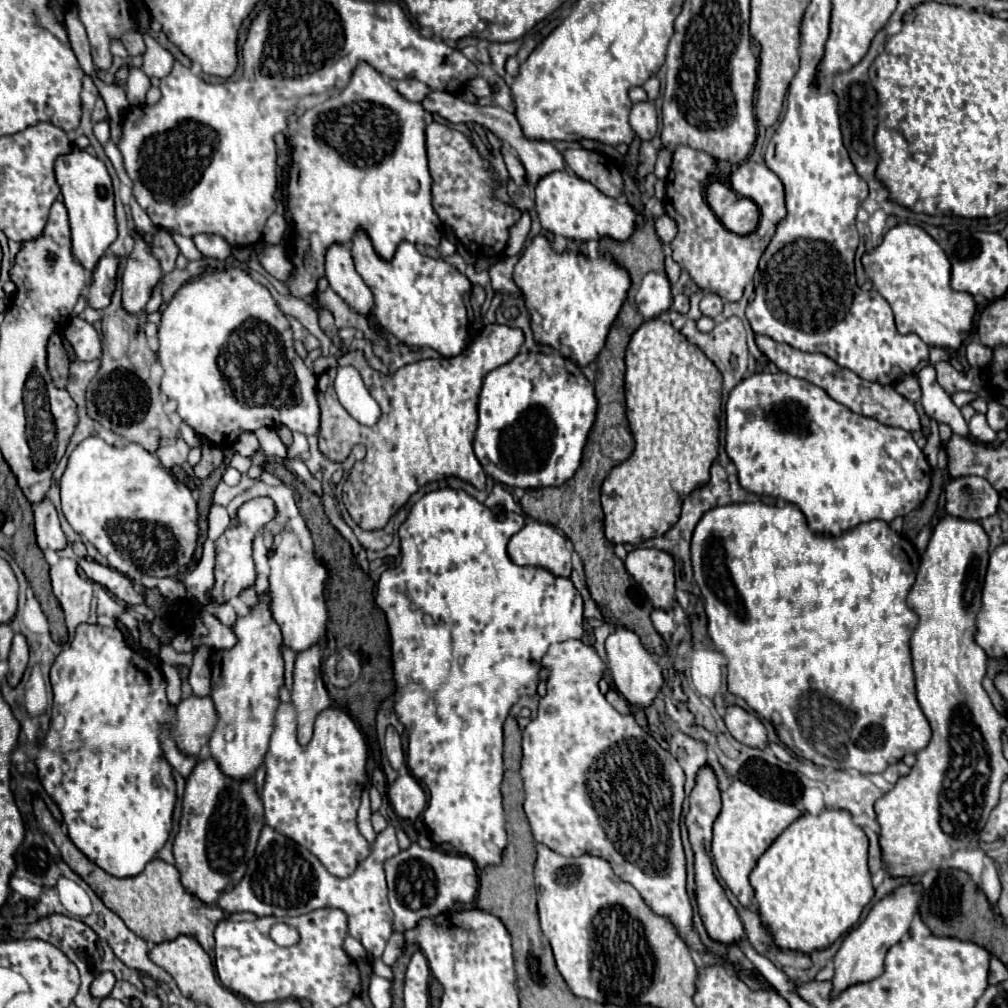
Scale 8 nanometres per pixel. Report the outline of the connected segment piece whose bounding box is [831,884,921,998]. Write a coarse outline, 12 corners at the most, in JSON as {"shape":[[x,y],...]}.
{"shape":[[921,886],[869,910],[833,958],[833,998],[883,974],[909,932]]}

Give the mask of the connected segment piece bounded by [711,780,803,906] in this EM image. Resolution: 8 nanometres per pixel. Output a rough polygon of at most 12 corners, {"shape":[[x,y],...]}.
{"shape":[[741,780],[721,792],[711,854],[751,906],[749,872],[803,812]]}

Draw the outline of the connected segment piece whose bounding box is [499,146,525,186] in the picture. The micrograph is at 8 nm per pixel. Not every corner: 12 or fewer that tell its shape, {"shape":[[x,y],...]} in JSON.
{"shape":[[505,146],[503,154],[509,176],[519,186],[525,184],[523,164]]}

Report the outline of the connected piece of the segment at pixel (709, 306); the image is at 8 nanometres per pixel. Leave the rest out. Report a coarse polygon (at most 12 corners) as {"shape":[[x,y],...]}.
{"shape":[[713,294],[701,300],[701,312],[717,318],[723,310],[723,300]]}

